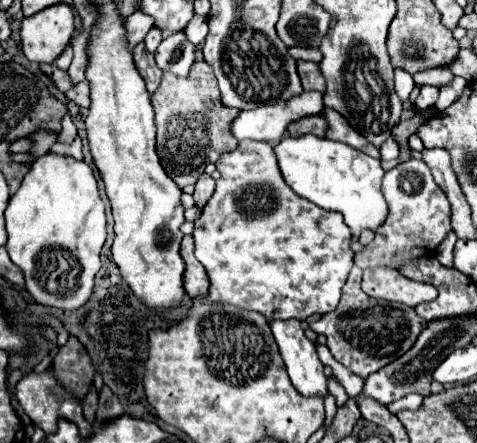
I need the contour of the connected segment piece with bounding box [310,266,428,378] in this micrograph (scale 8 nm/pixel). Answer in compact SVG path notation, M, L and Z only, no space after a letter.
M354 266L342 288L342 300L336 310L324 314L318 322L312 322L310 328L326 336L326 346L340 364L350 368L356 376L368 378L372 372L408 352L426 324L428 322L416 316L414 308L366 296L360 288L360 272Z

